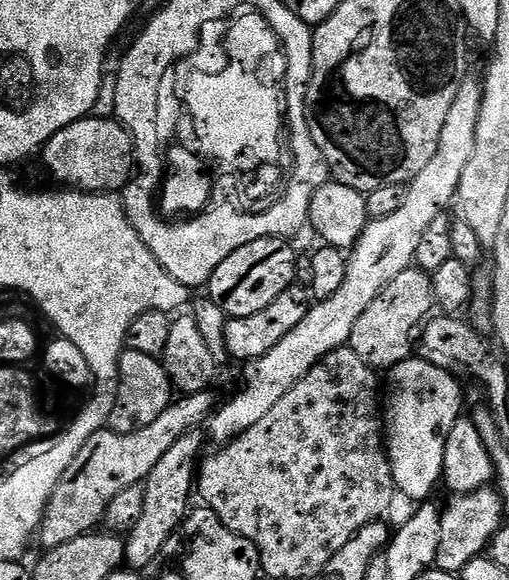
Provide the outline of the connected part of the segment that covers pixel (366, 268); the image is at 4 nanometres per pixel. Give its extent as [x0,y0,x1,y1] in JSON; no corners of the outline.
[209,75,483,447]

